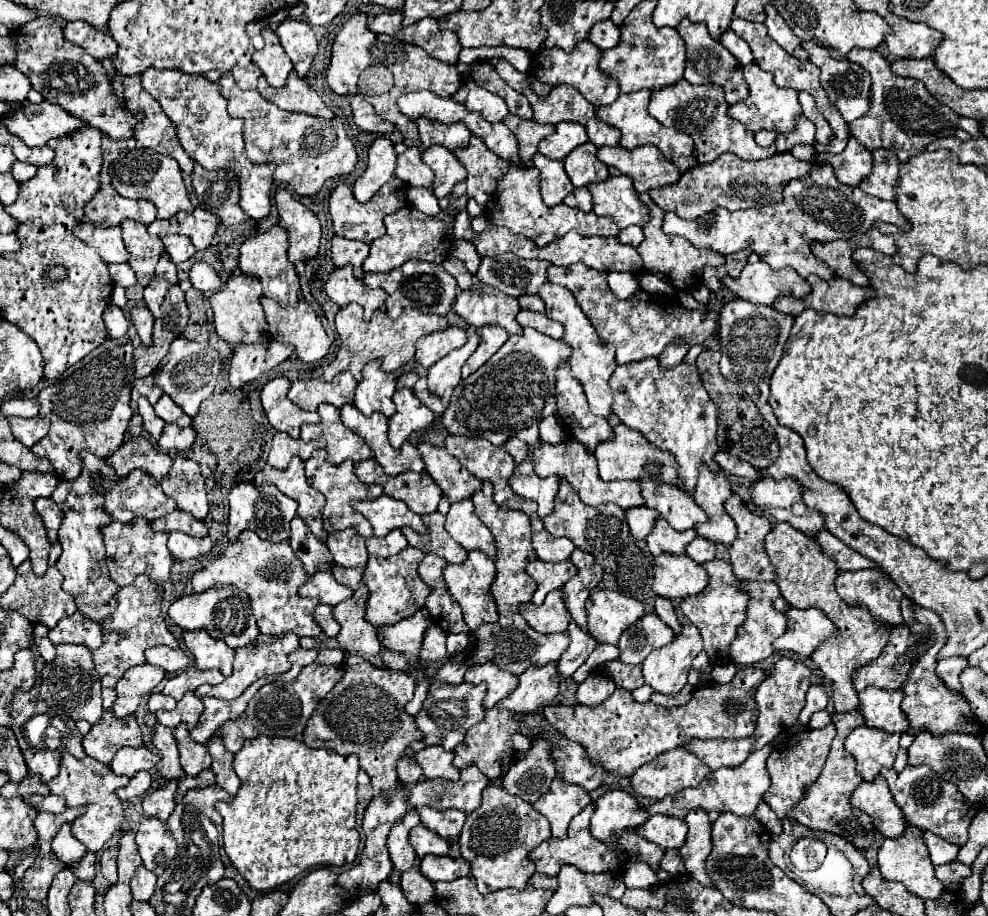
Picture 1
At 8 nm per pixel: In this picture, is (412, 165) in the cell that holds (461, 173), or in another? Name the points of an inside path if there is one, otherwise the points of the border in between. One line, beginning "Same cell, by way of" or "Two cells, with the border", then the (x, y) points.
Two cells, with the border (422, 153), (424, 163), (435, 172), (434, 184), (431, 188)

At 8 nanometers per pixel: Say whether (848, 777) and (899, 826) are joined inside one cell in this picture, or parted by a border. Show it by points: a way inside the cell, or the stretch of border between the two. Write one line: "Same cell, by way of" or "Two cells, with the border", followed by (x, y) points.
Two cells, with the border (865, 782), (854, 791), (851, 804), (852, 807), (872, 816), (873, 822), (881, 835)

